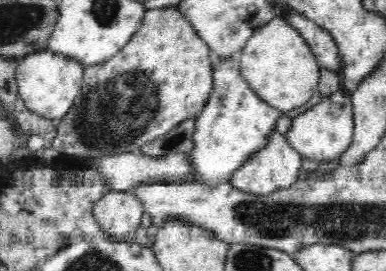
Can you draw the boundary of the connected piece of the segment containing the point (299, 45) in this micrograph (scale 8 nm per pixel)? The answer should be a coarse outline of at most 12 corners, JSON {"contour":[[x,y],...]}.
{"contour":[[274,17],[249,38],[249,88],[292,115],[319,93],[321,66]]}

